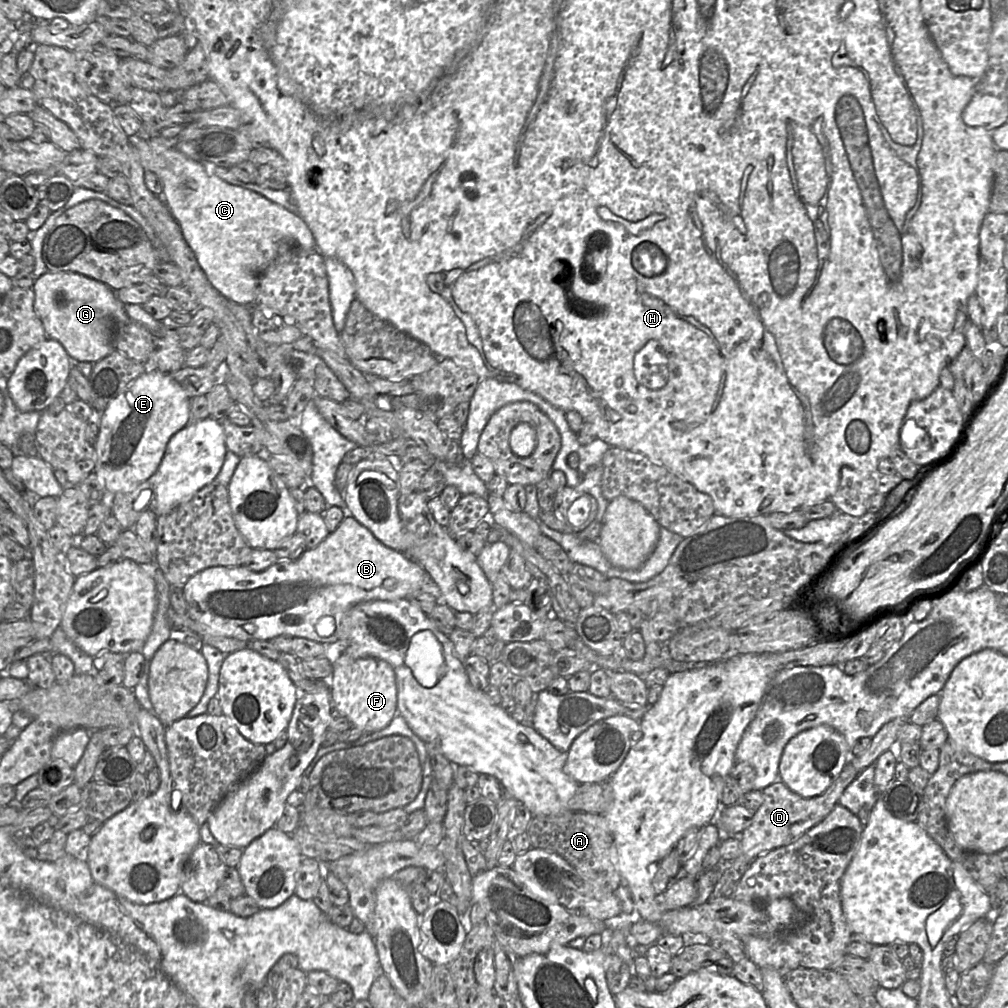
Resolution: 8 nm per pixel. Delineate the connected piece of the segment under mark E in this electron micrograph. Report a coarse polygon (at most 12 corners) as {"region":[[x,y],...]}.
{"region":[[148,368],[100,414],[94,471],[147,481],[190,398]]}

